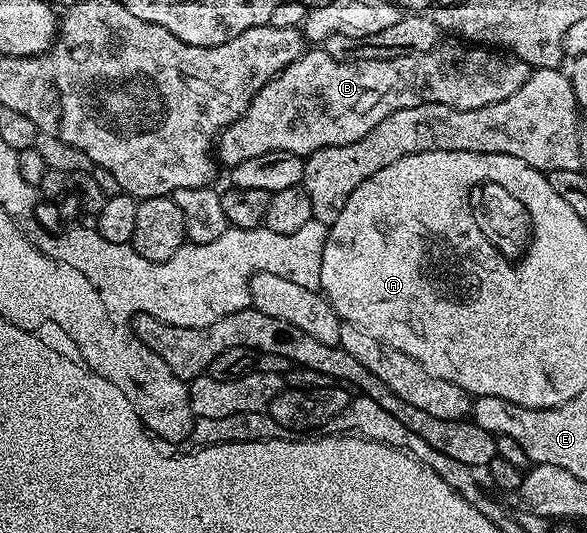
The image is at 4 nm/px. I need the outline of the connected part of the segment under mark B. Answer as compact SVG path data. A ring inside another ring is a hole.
M440 43L435 48L424 53L406 53L400 57L381 59L380 61L377 59L338 61L337 59L333 59L333 55L326 53L322 47L308 48L297 60L289 63L289 67L281 70L278 77L274 77L265 87L261 87L261 91L257 91L257 95L251 100L249 107L239 116L239 119L220 133L217 142L218 160L222 164L224 161L224 166L230 167L241 163L245 159L253 159L253 155L265 155L269 151L289 151L305 159L313 151L321 151L325 147L337 147L345 143L357 143L357 139L361 139L366 133L373 131L373 127L377 127L377 123L381 123L381 119L385 119L385 115L393 115L393 111L401 111L405 107L421 107L425 103L441 103L445 107L453 107L461 111L473 111L477 107L489 107L489 103L501 103L501 99L509 99L509 95L513 95L513 91L519 90L529 79L529 75L533 71L530 65L525 64L521 59L517 59L512 53L496 51L490 47L476 47L471 43L451 44L455 45Z

